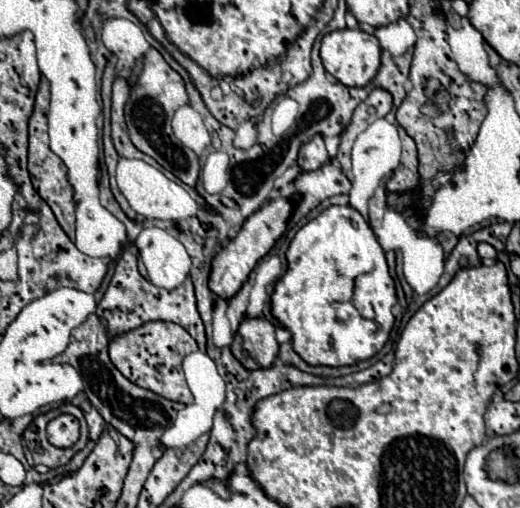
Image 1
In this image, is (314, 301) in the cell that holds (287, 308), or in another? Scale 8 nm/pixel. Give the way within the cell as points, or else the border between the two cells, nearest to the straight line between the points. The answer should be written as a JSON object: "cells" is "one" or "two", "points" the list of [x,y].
{"cells":"one","points":[[298,296]]}

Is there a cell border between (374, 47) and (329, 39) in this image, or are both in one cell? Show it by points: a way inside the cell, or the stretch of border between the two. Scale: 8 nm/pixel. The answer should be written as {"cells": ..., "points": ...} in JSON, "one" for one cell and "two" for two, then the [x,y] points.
{"cells":"one","points":[[334,55]]}

